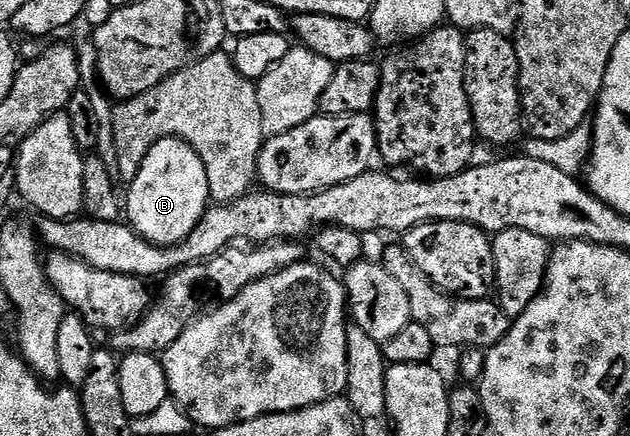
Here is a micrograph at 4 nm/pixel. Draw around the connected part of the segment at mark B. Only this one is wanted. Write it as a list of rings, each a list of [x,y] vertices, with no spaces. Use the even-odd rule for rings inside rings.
[[[164,139],[151,145],[139,173],[128,187],[129,195],[127,191],[123,199],[123,215],[128,226],[148,243],[160,247],[173,247],[183,242],[191,229],[199,225],[211,203],[207,169],[203,169],[199,153],[182,139]]]

